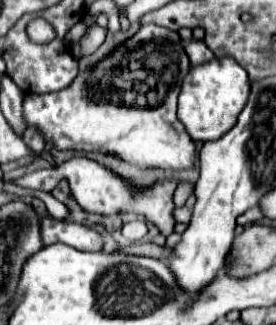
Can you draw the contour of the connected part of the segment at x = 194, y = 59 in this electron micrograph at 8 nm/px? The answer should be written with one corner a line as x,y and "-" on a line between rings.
192,39
184,49
186,49
192,65
200,65
202,61
210,61
210,57
214,57
214,55
210,53
210,49
204,45
204,41

